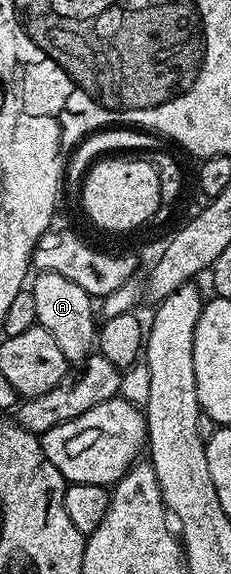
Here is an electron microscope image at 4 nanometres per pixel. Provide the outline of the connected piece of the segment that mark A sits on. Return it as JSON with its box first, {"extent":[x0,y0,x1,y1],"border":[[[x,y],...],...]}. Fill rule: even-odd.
{"extent":[31,271,95,361],"border":[[[38,271],[36,275],[31,280],[31,291],[35,300],[37,324],[45,328],[47,334],[51,334],[51,338],[55,338],[55,343],[59,346],[59,350],[63,350],[66,360],[84,361],[95,344],[94,297],[88,296],[83,286],[75,286],[71,278],[63,278],[63,274]]]}

